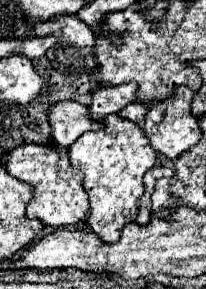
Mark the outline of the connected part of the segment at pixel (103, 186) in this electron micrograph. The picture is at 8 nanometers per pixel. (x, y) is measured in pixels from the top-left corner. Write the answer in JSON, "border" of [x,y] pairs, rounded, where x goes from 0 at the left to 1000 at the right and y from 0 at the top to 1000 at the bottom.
{"border":[[[524,398],[505,446],[427,453],[330,516],[340,564],[408,599],[408,654],[437,682],[417,779],[505,834],[563,841],[612,772],[660,765],[670,689],[699,668],[689,612],[757,571],[757,522],[728,509],[699,453],[621,412]]]}

